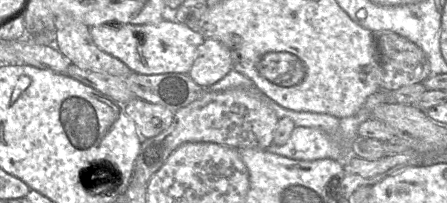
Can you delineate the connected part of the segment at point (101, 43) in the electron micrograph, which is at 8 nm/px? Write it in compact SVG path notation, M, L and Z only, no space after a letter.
M166 17L155 24L134 25L107 23L90 27L95 45L103 52L119 59L133 72L143 75L188 73L205 37L197 29Z

